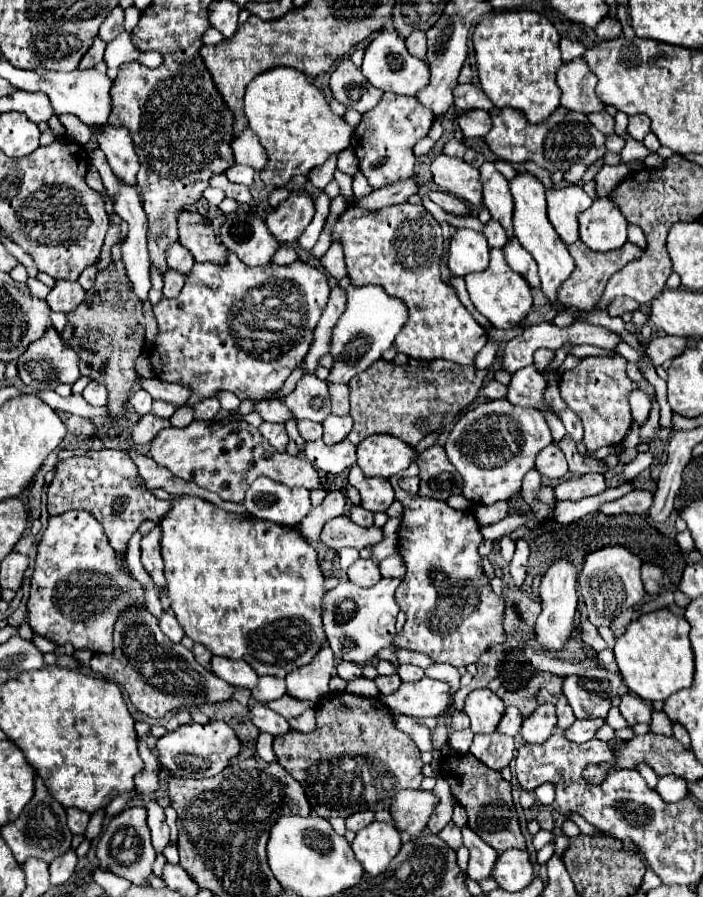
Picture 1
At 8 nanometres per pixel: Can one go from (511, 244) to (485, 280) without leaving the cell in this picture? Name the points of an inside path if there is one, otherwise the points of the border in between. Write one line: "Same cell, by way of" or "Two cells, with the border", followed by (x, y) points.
Two cells, with the border (502, 248), (507, 264), (516, 273), (520, 273), (520, 275), (522, 275), (522, 277), (524, 277), (524, 279), (528, 281), (530, 287), (532, 288)

